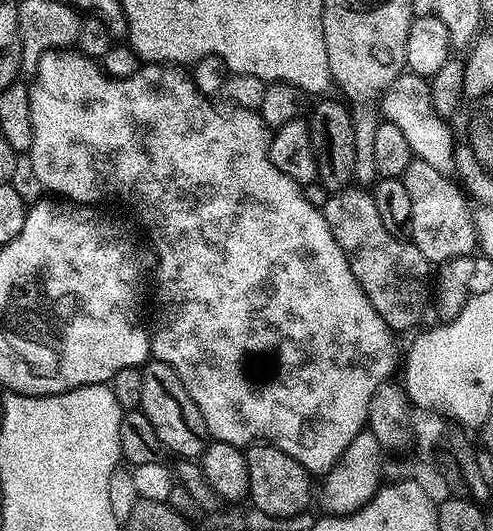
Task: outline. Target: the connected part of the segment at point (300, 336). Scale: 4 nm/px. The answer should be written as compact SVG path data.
M62 49L59 51L47 51L34 72L34 78L36 78L36 80L31 80L28 89L30 93L30 125L34 125L34 141L32 142L32 150L30 152L33 159L34 170L38 173L38 178L44 186L45 192L55 193L65 200L73 203L83 203L85 205L96 205L101 202L99 199L116 198L121 199L124 203L129 203L129 205L136 210L136 215L140 218L141 225L148 230L146 239L158 260L154 268L154 291L156 287L156 299L160 302L161 319L157 321L156 327L154 323L150 331L152 337L151 358L170 365L176 370L178 377L182 377L182 385L186 385L186 393L190 393L190 397L194 397L194 405L198 405L199 411L202 412L202 421L206 421L206 429L208 430L209 436L211 436L215 442L229 443L241 449L247 448L257 441L273 443L275 447L282 449L282 453L290 453L290 457L294 457L294 461L298 461L304 466L308 470L309 475L313 477L323 477L327 475L328 470L339 461L344 450L350 445L350 441L354 441L354 437L358 437L358 433L365 430L368 422L368 410L370 409L370 397L374 397L374 389L378 389L380 383L391 380L393 378L392 370L394 370L395 367L397 370L398 359L392 356L392 338L394 338L394 332L391 327L386 325L386 321L382 321L382 317L378 317L374 305L370 305L366 293L362 293L362 289L358 285L354 273L350 273L350 265L346 261L342 249L338 249L338 241L334 241L334 233L330 233L330 225L326 225L326 217L324 216L323 210L314 205L310 205L310 201L306 201L306 197L304 196L303 186L294 182L290 177L286 177L286 173L280 172L280 170L275 167L274 161L270 161L270 153L268 152L270 128L264 124L263 117L257 112L242 111L239 109L228 109L228 112L223 115L223 113L215 107L215 102L213 102L211 98L201 95L199 91L196 90L192 79L185 73L183 75L180 71L183 70L177 69L172 65L144 65L128 79L113 79L111 76L105 74L103 66L101 66L97 60L87 59L84 55L77 53L75 50Z

